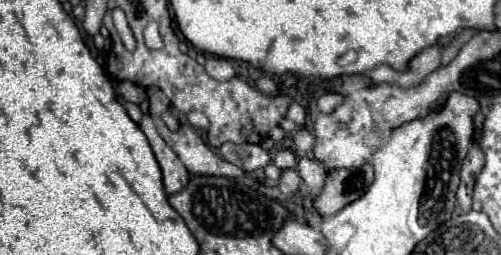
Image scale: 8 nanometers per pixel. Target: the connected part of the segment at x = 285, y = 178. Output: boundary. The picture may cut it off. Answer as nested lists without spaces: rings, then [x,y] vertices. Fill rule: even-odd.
[[[284,169],[278,187],[280,187],[280,191],[282,191],[284,195],[290,195],[290,193],[294,193],[294,191],[300,187],[300,183],[302,183],[302,179],[298,177],[296,169]]]

